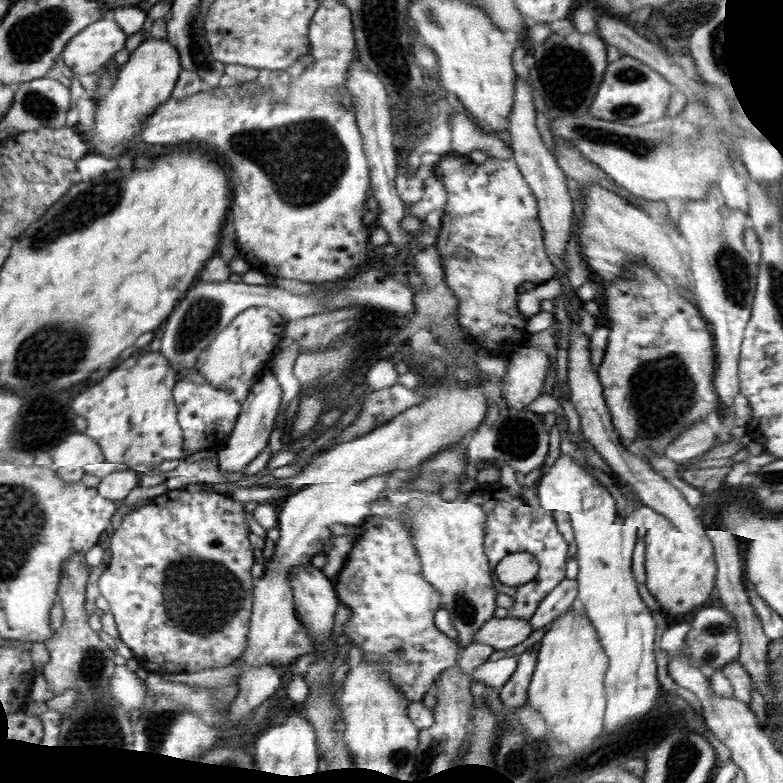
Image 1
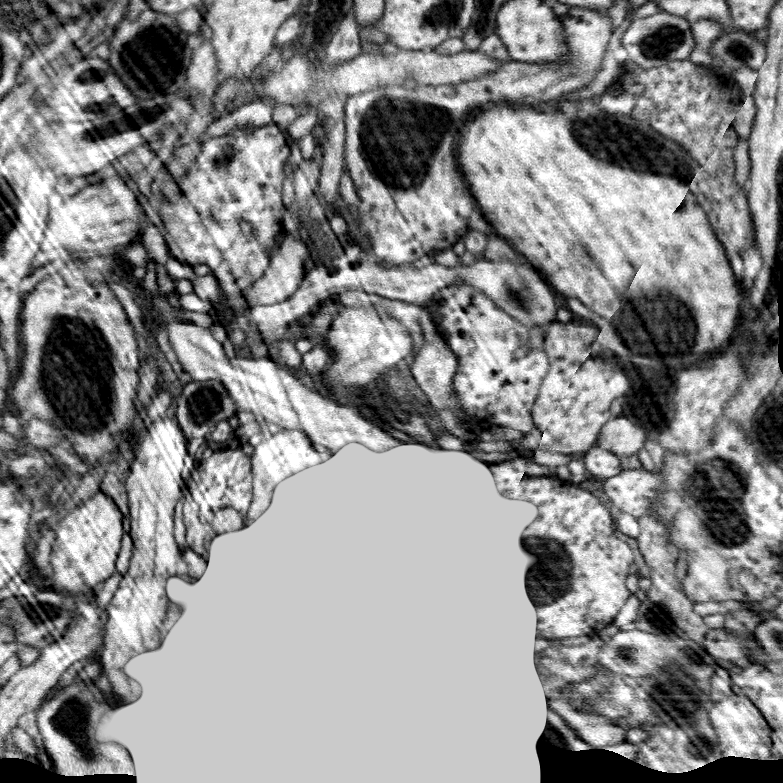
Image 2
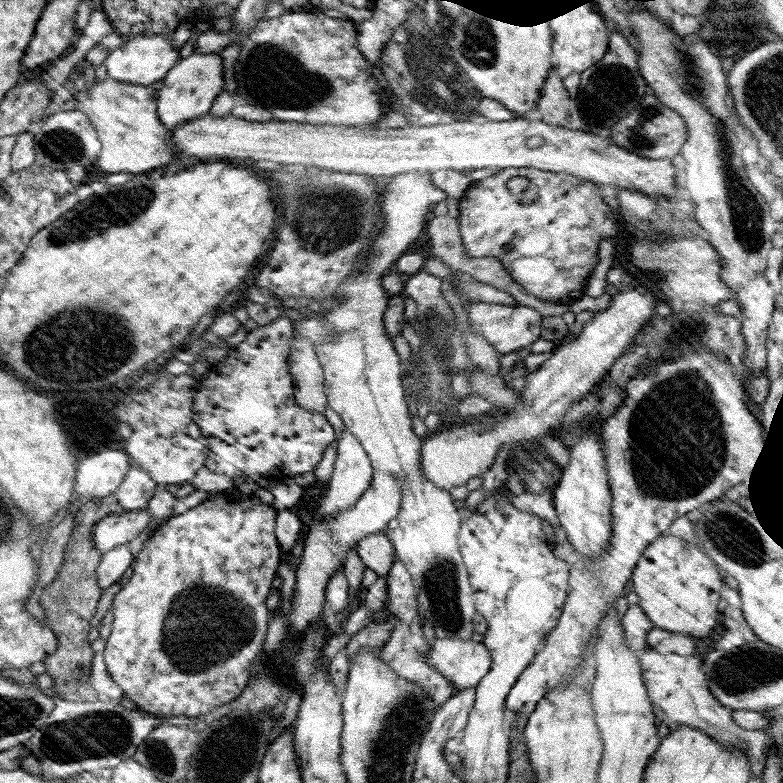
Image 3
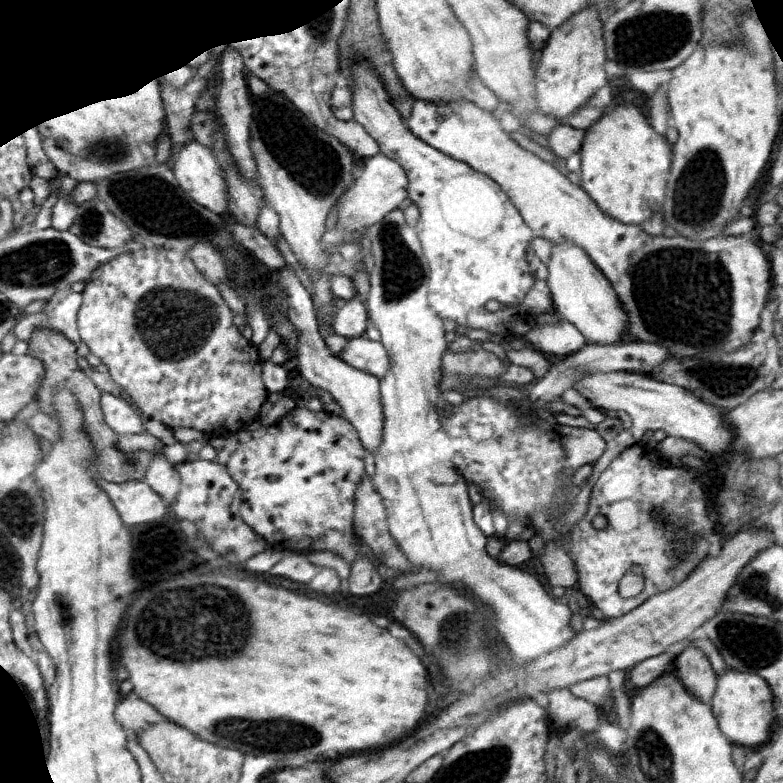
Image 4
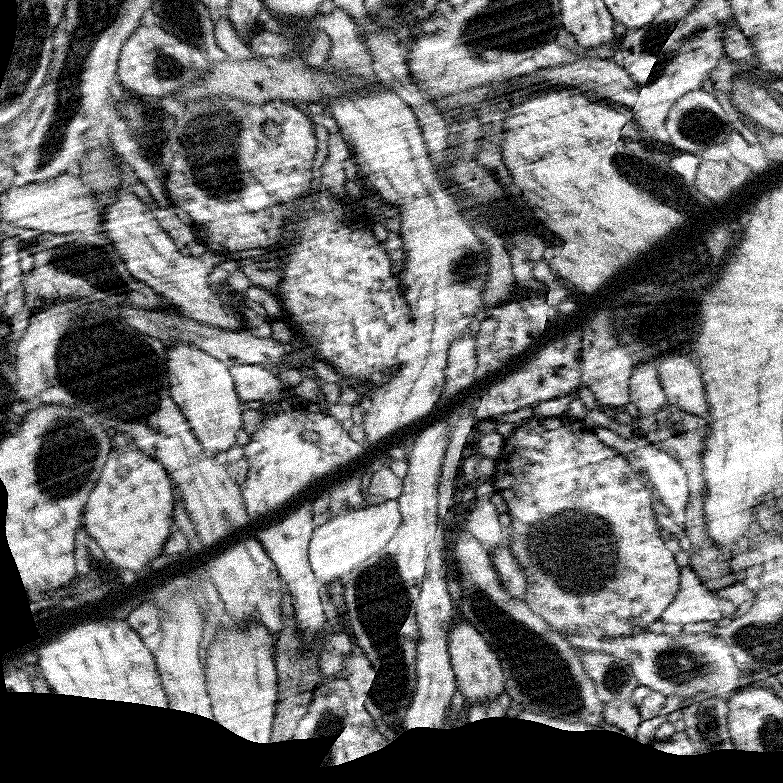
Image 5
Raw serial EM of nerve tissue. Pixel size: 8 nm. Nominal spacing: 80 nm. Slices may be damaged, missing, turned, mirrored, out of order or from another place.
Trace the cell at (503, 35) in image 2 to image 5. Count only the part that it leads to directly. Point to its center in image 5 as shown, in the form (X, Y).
(582, 14)

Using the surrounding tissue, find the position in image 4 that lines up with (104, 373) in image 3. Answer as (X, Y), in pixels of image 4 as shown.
(194, 584)

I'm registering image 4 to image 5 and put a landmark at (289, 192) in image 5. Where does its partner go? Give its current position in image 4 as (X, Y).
(594, 537)

